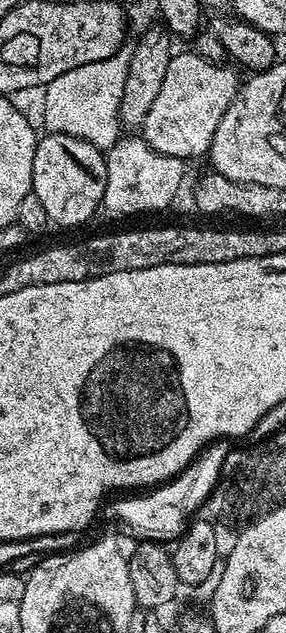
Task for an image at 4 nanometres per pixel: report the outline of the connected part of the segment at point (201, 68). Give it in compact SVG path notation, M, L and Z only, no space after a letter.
M174 54L173 59L167 65L167 77L163 77L163 89L159 89L159 97L151 105L145 122L141 124L139 131L146 145L151 150L157 151L167 157L175 157L184 161L191 161L208 156L211 137L215 137L215 129L219 129L219 121L223 121L223 115L231 105L231 101L237 98L239 90L239 78L235 72L225 63L212 63L201 55Z

